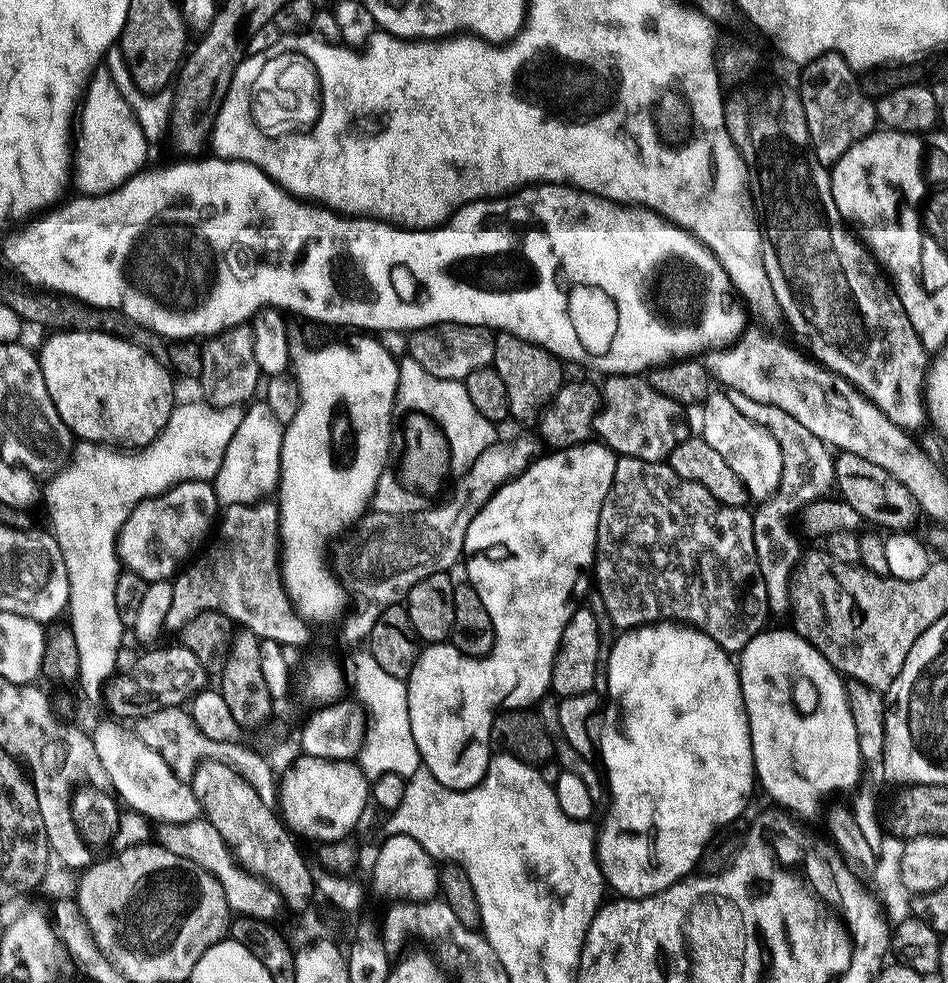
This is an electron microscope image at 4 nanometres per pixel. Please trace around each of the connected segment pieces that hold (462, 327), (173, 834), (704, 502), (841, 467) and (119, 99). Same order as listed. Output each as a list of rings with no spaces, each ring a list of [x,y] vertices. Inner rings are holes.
[[[431,324],[415,329],[408,340],[408,352],[421,373],[437,376],[443,380],[459,380],[470,375],[473,370],[489,367],[494,358],[496,332],[490,328],[473,324]]]
[[[197,818],[181,824],[160,822],[155,827],[155,843],[163,844],[171,852],[187,860],[193,860],[198,866],[202,866],[210,874],[214,874],[214,878],[218,878],[218,882],[226,894],[226,902],[233,913],[253,916],[259,920],[269,919],[267,895],[269,896],[270,892],[267,885],[236,863],[232,852],[222,842],[222,836],[218,834],[218,830],[214,830],[214,826],[209,820]]]
[[[620,456],[614,466],[612,485],[598,514],[594,561],[594,588],[598,598],[606,598],[606,584],[608,596],[612,596],[612,588],[616,590],[614,596],[622,594],[622,588],[616,584],[752,584],[754,588],[750,588],[748,594],[744,590],[744,594],[728,596],[724,606],[720,602],[718,616],[710,616],[712,633],[708,637],[718,642],[723,652],[743,652],[765,627],[764,619],[770,616],[766,582],[762,578],[760,560],[756,557],[758,528],[752,525],[748,511],[747,507],[735,508],[718,502],[718,498],[698,482],[678,478],[667,462],[655,464],[642,458]]]
[[[840,452],[834,460],[834,484],[840,487],[839,495],[860,515],[861,521],[879,526],[884,530],[908,530],[913,526],[916,516],[921,515],[920,505],[914,494],[898,482],[882,466],[874,466],[874,462],[866,462],[866,458],[858,458],[858,454]],[[876,524],[881,524],[876,525]],[[884,527],[884,528],[883,528]]]
[[[103,70],[97,71],[88,82],[78,116],[78,132],[79,128],[80,142],[74,148],[74,176],[78,178],[81,193],[101,196],[104,192],[112,192],[145,167],[144,155],[149,145],[140,123],[124,100],[121,85],[116,85]]]

